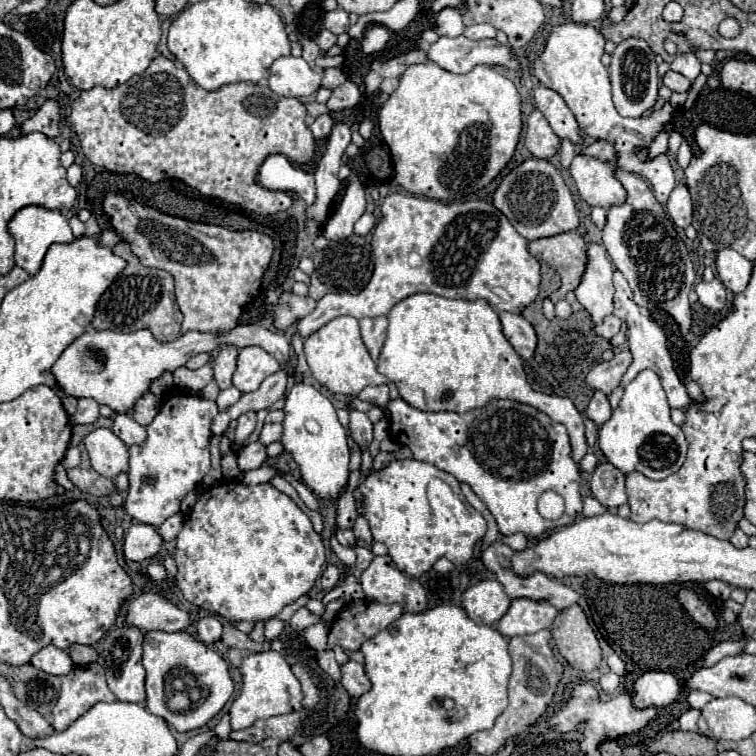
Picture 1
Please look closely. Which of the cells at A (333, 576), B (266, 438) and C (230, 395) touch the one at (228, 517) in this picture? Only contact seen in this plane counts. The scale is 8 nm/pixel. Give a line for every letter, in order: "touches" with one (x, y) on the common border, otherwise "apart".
A: touches (322, 572)
B: apart
C: apart

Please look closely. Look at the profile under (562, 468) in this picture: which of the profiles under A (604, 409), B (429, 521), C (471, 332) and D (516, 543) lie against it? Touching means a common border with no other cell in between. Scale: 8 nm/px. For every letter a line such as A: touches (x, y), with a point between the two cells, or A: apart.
A: apart
B: touches (438, 467)
C: touches (500, 398)
D: touches (517, 531)

